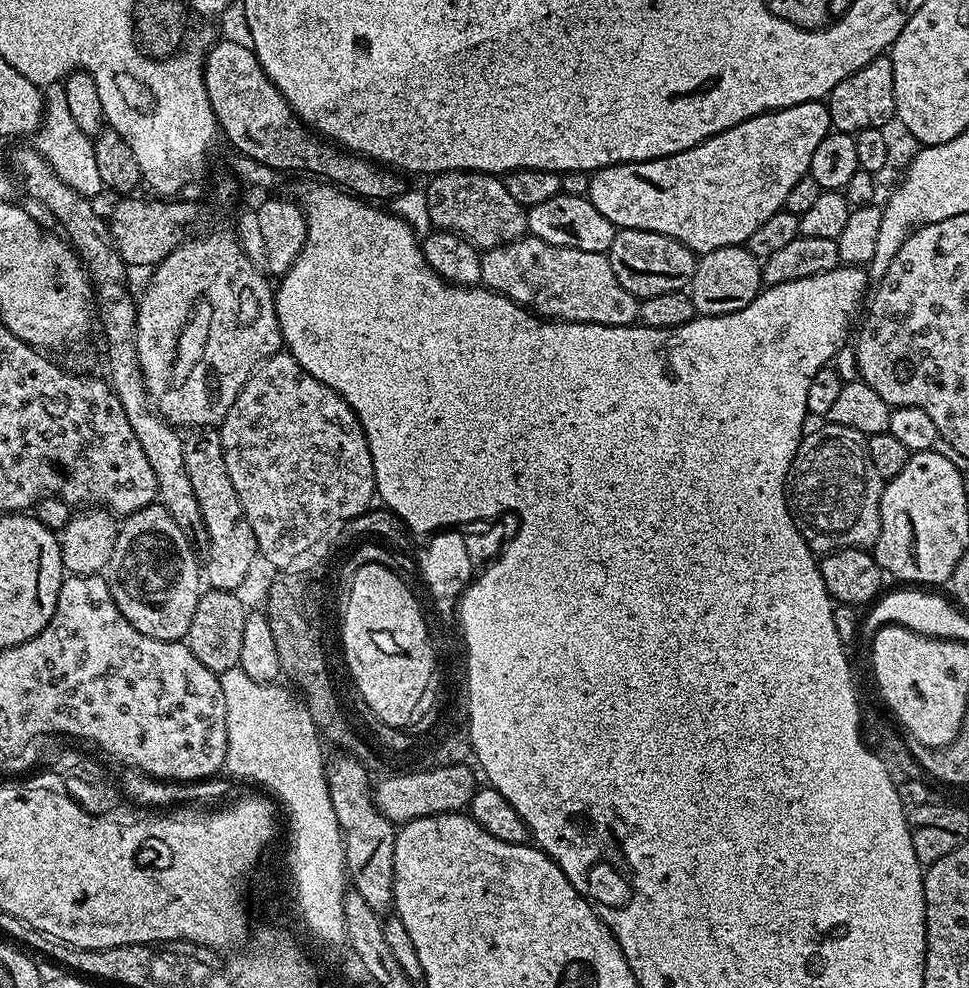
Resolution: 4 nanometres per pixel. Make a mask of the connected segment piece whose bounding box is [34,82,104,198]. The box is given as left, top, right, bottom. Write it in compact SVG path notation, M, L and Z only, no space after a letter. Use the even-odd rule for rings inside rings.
M54 83L45 89L45 113L35 133L34 148L67 185L83 196L96 198L104 187L96 165L94 143L91 137L79 129L67 109L65 90L61 83Z

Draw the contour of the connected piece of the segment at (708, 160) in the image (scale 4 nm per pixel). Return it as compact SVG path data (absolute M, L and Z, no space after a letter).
M819 100L802 102L798 106L790 106L789 108L779 108L777 112L763 112L760 116L755 116L738 126L719 132L717 136L711 136L709 140L703 140L701 144L694 146L690 150L682 150L678 154L670 154L657 160L615 164L614 166L600 168L597 172L591 173L586 195L588 201L600 213L606 214L606 218L610 218L610 222L615 224L617 229L633 228L634 230L650 230L654 234L666 234L670 238L682 242L691 252L697 254L718 250L726 246L734 246L735 244L744 246L747 245L750 234L754 234L754 230L758 230L758 226L762 226L762 222L766 222L766 218L770 218L770 214L783 209L787 192L798 183L798 178L808 175L810 158L814 158L814 150L818 150L818 142L822 142L822 138L828 136L831 128L832 119L828 113L828 105Z

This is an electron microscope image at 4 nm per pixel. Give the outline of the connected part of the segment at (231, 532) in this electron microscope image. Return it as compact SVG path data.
M216 428L192 430L184 436L186 471L190 473L190 483L194 485L194 498L198 498L198 510L202 510L202 522L208 535L208 564L203 565L209 589L236 592L244 584L244 579L252 572L252 563L258 560L258 549L254 530L246 522L242 502L238 502L238 490L226 474L226 458L222 454L220 433Z

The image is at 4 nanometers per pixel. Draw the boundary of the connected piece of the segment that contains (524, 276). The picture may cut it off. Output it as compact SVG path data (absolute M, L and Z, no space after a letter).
M524 234L487 249L480 261L480 284L483 287L489 292L510 298L515 304L521 304L541 318L602 326L637 323L640 314L638 298L630 294L622 282L618 282L603 252L554 246L550 242L542 242L542 238Z

